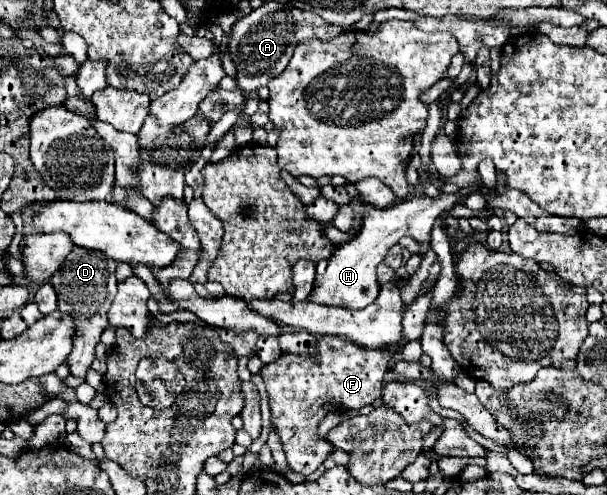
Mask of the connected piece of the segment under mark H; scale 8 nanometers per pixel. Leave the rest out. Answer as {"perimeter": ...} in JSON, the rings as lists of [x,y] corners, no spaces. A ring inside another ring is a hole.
{"perimeter":[[[346,184],[344,188],[354,202],[364,206],[360,230],[348,242],[338,244],[330,258],[320,260],[316,264],[316,282],[314,282],[314,290],[310,294],[310,300],[318,302],[318,304],[360,310],[362,306],[368,306],[370,302],[374,302],[374,298],[378,298],[380,284],[376,278],[376,266],[384,260],[386,252],[404,236],[410,236],[410,238],[422,242],[422,250],[419,254],[426,252],[430,248],[430,230],[433,228],[434,220],[442,212],[448,212],[456,204],[464,202],[468,194],[478,190],[478,184],[470,184],[466,188],[460,188],[458,192],[452,192],[452,194],[438,194],[434,198],[430,198],[426,194],[420,194],[420,196],[416,194],[410,200],[402,200],[402,202],[388,206],[388,208],[374,208],[374,206],[362,202],[354,184]]]}

